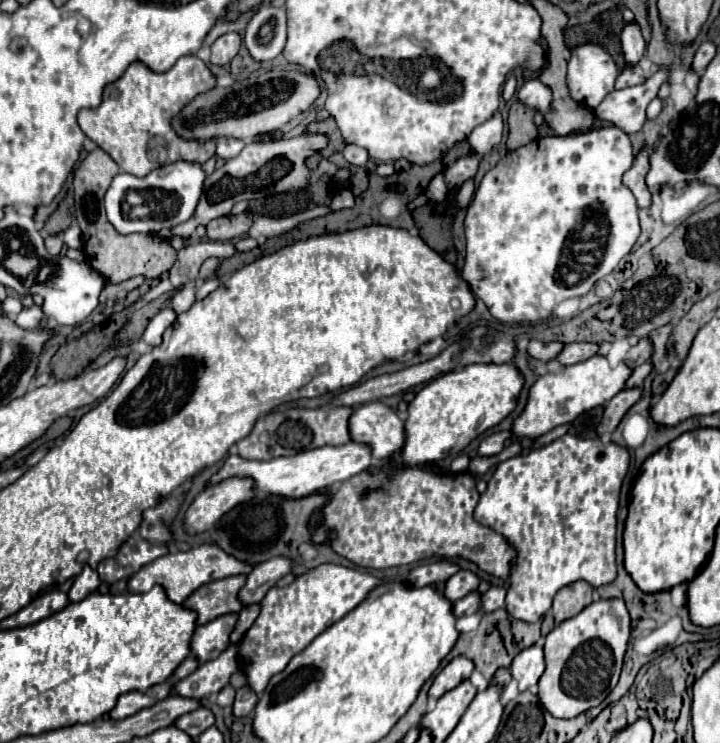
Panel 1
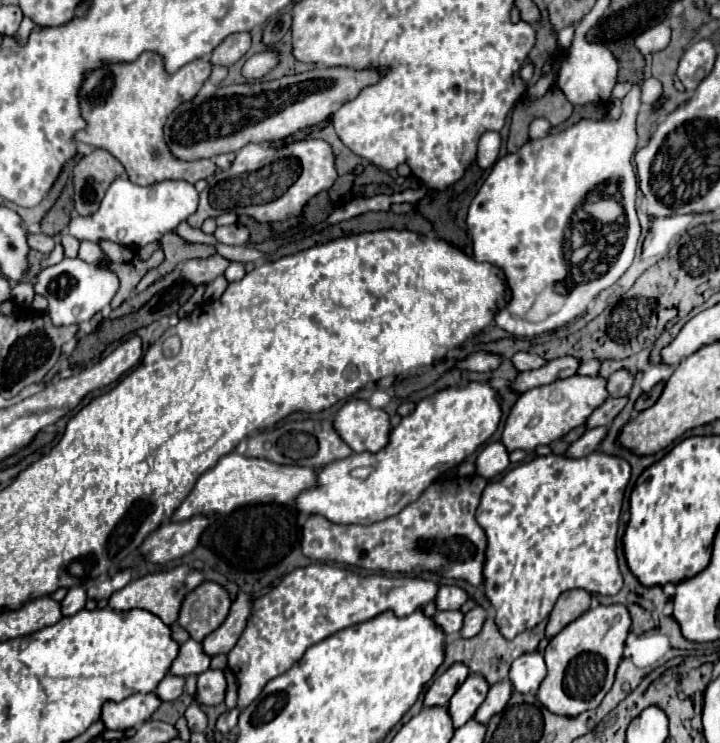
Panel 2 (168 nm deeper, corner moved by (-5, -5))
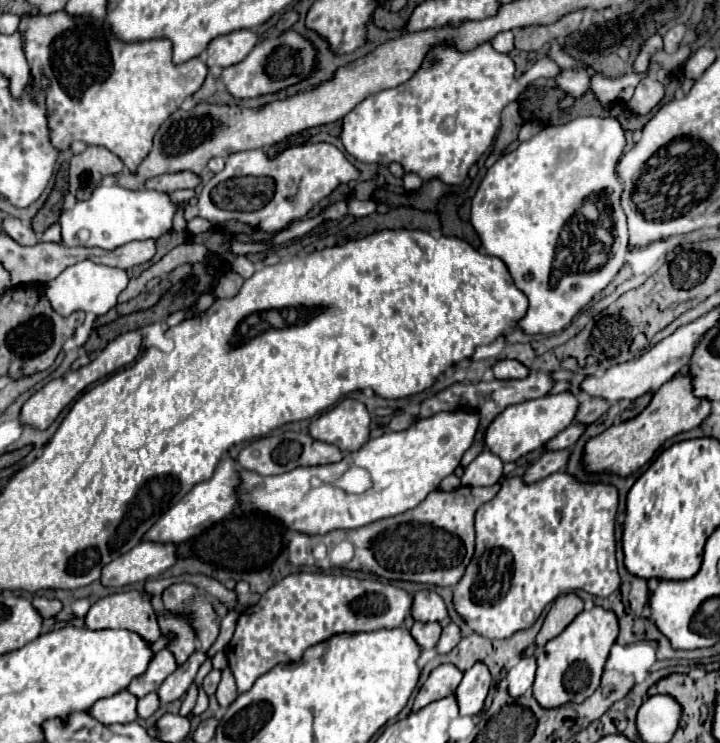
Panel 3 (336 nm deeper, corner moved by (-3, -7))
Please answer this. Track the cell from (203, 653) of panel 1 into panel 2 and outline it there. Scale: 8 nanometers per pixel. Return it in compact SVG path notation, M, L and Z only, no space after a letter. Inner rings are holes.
M192 638L180 644L180 652L178 658L174 660L170 672L176 676L190 676L190 674L202 674L204 670L210 668L210 660L208 654L204 654L204 650L200 650L200 642L194 642Z

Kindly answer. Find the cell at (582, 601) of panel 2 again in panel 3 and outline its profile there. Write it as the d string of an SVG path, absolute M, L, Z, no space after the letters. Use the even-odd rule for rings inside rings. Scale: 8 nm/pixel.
M564 594L556 598L536 636L536 646L542 648L548 640L556 638L582 610L584 610L584 602L576 594Z

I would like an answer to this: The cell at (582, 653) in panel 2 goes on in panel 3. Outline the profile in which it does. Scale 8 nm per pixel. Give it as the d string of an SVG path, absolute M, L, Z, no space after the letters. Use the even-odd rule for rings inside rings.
M594 606L592 610L582 610L566 626L566 630L562 634L558 634L542 650L536 652L538 670L536 670L536 680L534 680L532 692L534 692L534 698L538 700L538 704L542 708L556 708L556 706L566 704L566 702L584 702L600 686L604 664L606 664L606 658L608 658L612 644L616 642L616 636L618 636L618 620L616 620L616 614L612 610L604 610L600 606Z

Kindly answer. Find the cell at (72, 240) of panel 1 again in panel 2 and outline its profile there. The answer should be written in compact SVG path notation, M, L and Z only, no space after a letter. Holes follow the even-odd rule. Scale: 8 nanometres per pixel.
M126 176L116 178L108 188L100 208L92 216L74 216L68 224L68 232L78 240L100 242L108 238L112 242L142 248L150 242L160 240L166 232L172 232L180 222L188 220L196 212L198 190L194 184L184 180L162 180L152 186L138 186Z

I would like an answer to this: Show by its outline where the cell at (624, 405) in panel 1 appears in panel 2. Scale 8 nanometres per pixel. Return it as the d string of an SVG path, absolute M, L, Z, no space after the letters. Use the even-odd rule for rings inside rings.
M606 426L588 430L580 440L576 440L576 442L566 450L566 456L578 458L578 456L588 456L588 454L596 452L596 450L600 448L602 440L606 438L606 434L608 434L608 428L606 428Z

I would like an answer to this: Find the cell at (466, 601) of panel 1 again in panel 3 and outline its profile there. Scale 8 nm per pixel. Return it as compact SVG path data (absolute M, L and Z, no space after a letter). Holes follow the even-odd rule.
M414 622L414 626L410 628L410 634L414 636L416 644L424 650L436 646L436 642L440 638L440 632L442 632L442 628L440 628L438 622L432 622L432 624L430 622L426 622L426 624L424 622Z

